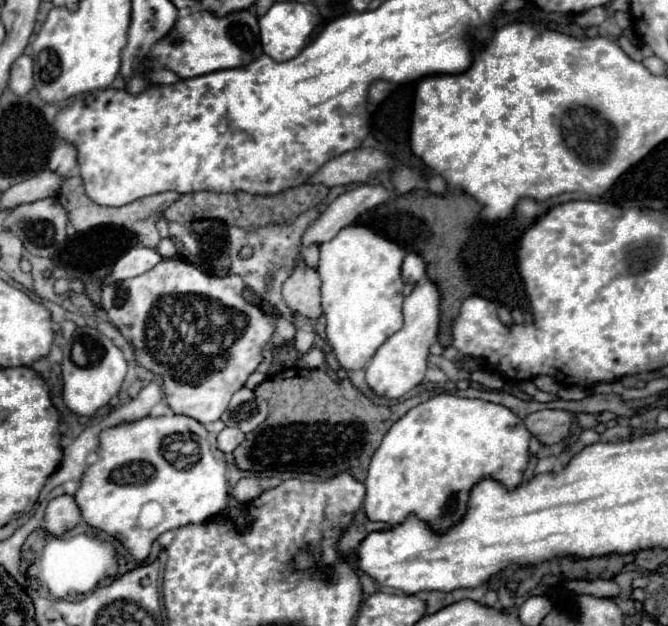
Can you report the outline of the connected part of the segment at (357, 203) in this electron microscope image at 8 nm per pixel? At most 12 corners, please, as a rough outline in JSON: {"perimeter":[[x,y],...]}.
{"perimeter":[[381,185],[339,195],[303,243],[323,243],[389,199]]}

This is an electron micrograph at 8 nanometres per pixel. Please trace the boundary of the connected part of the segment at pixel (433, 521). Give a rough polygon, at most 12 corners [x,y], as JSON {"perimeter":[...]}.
{"perimeter":[[447,393],[375,449],[363,509],[435,533],[493,479],[521,485],[523,419]]}

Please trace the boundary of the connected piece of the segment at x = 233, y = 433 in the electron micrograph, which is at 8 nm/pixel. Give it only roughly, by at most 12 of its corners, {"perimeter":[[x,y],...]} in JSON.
{"perimeter":[[225,427],[217,435],[223,453],[231,453],[245,439],[239,427]]}

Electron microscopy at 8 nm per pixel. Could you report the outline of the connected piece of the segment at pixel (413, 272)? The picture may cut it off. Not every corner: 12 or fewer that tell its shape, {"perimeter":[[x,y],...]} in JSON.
{"perimeter":[[407,253],[401,275],[405,283],[425,279],[427,265],[417,253]]}

